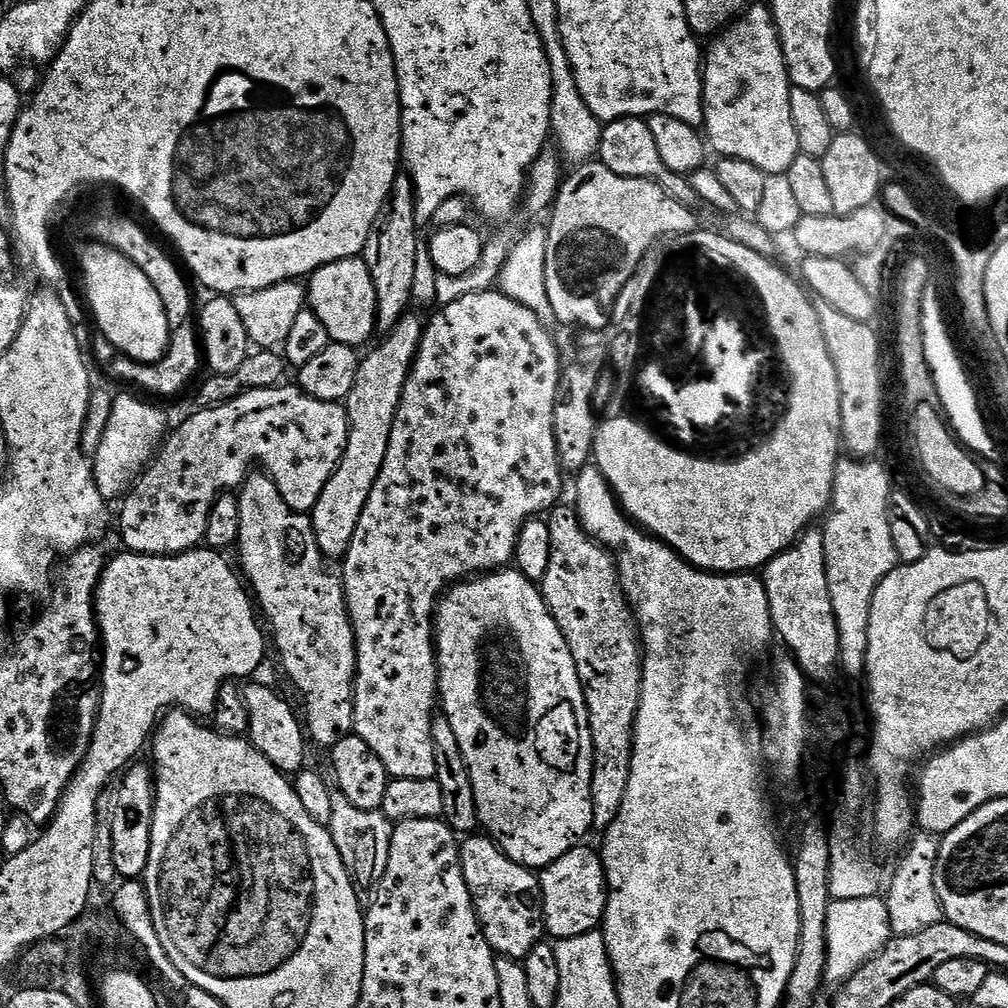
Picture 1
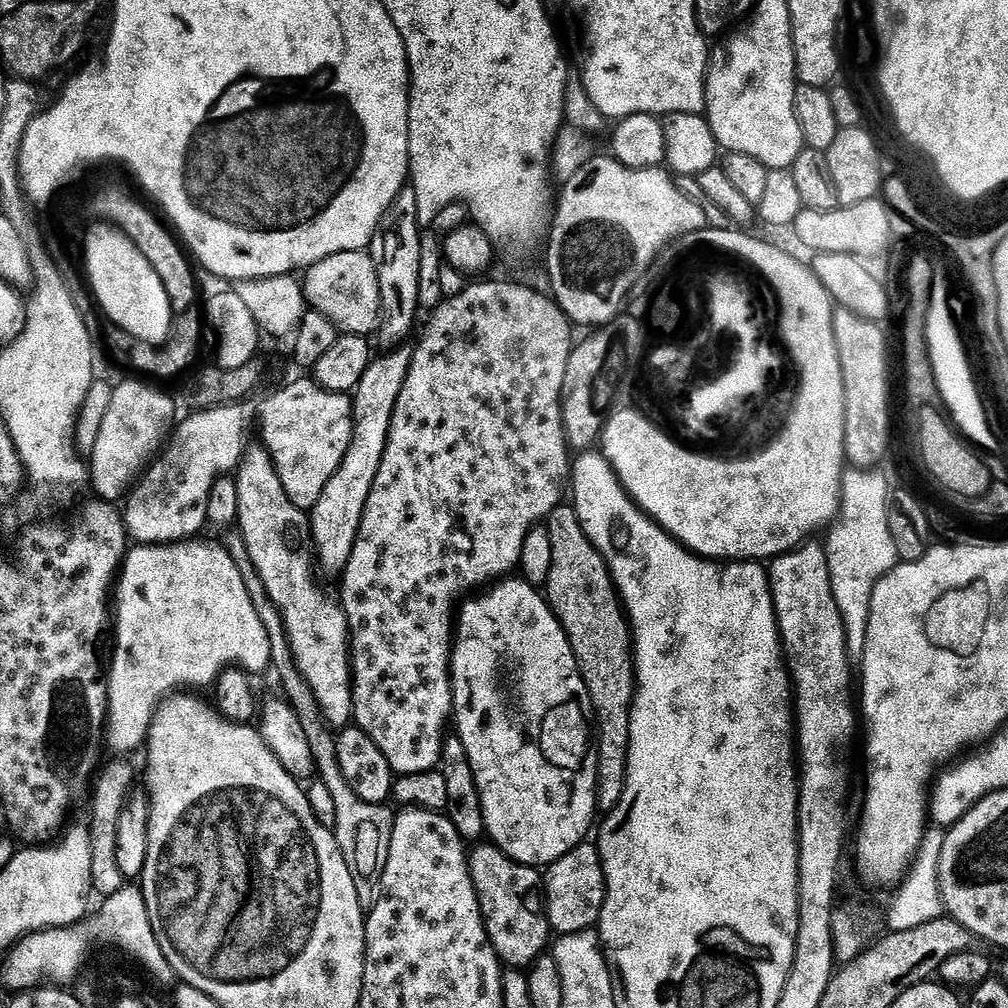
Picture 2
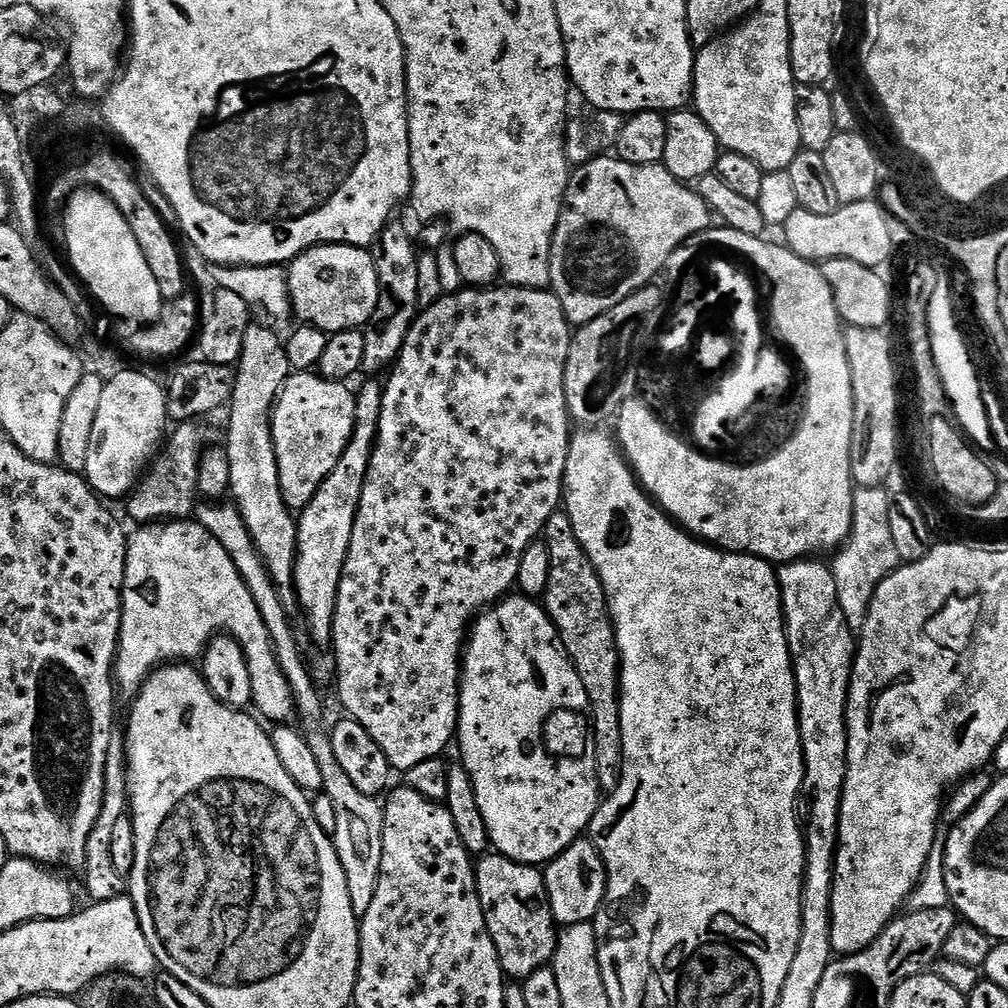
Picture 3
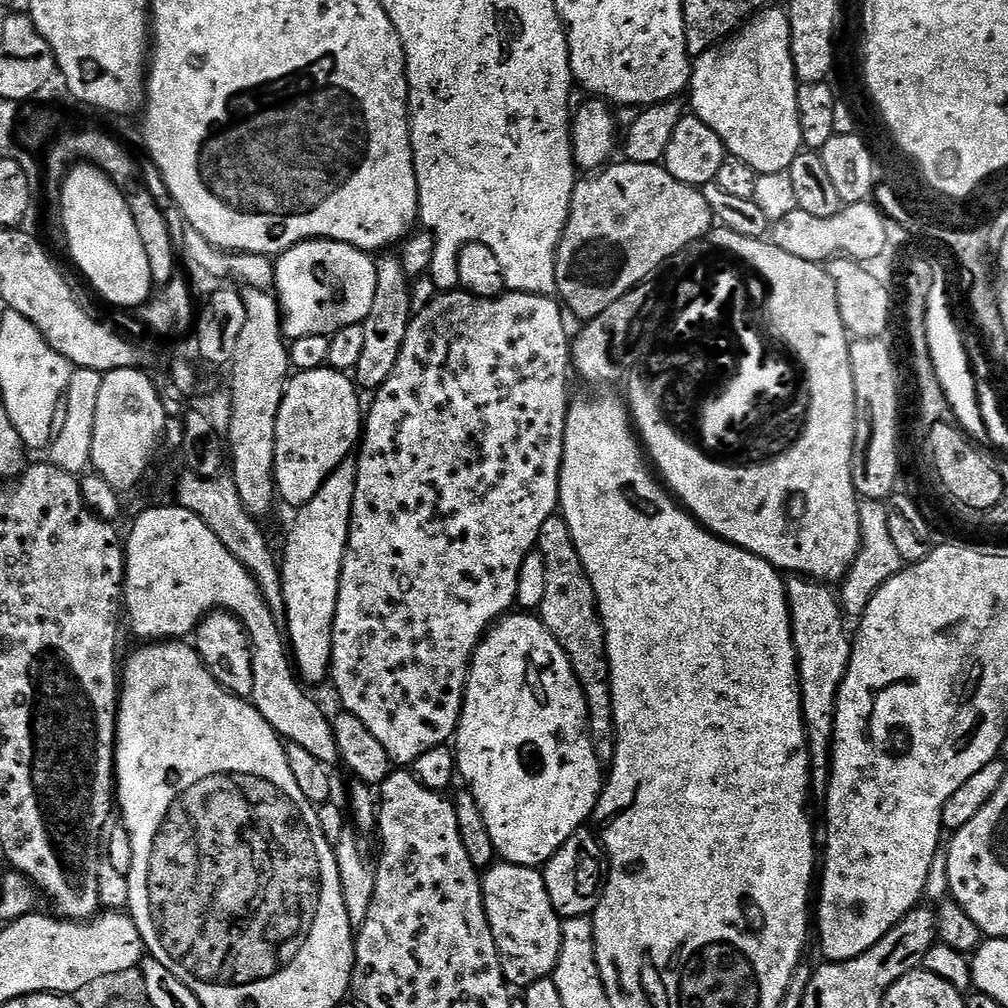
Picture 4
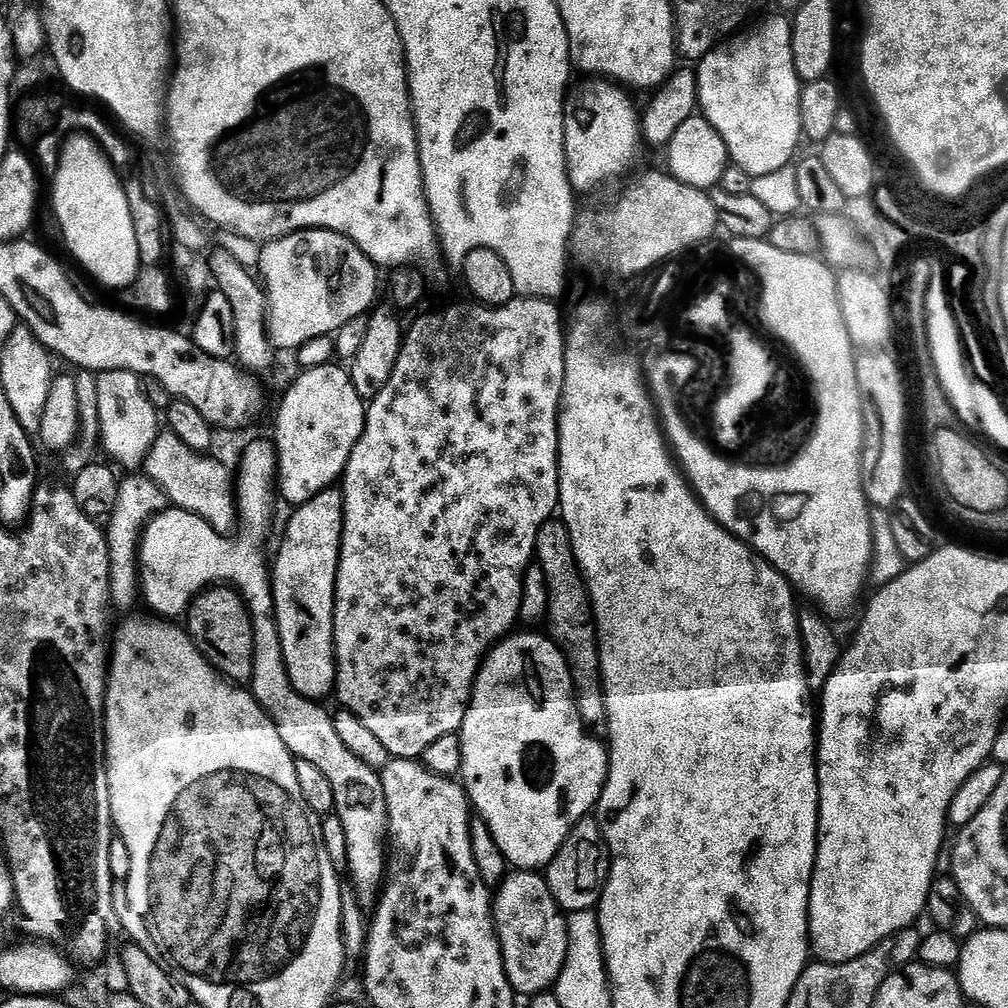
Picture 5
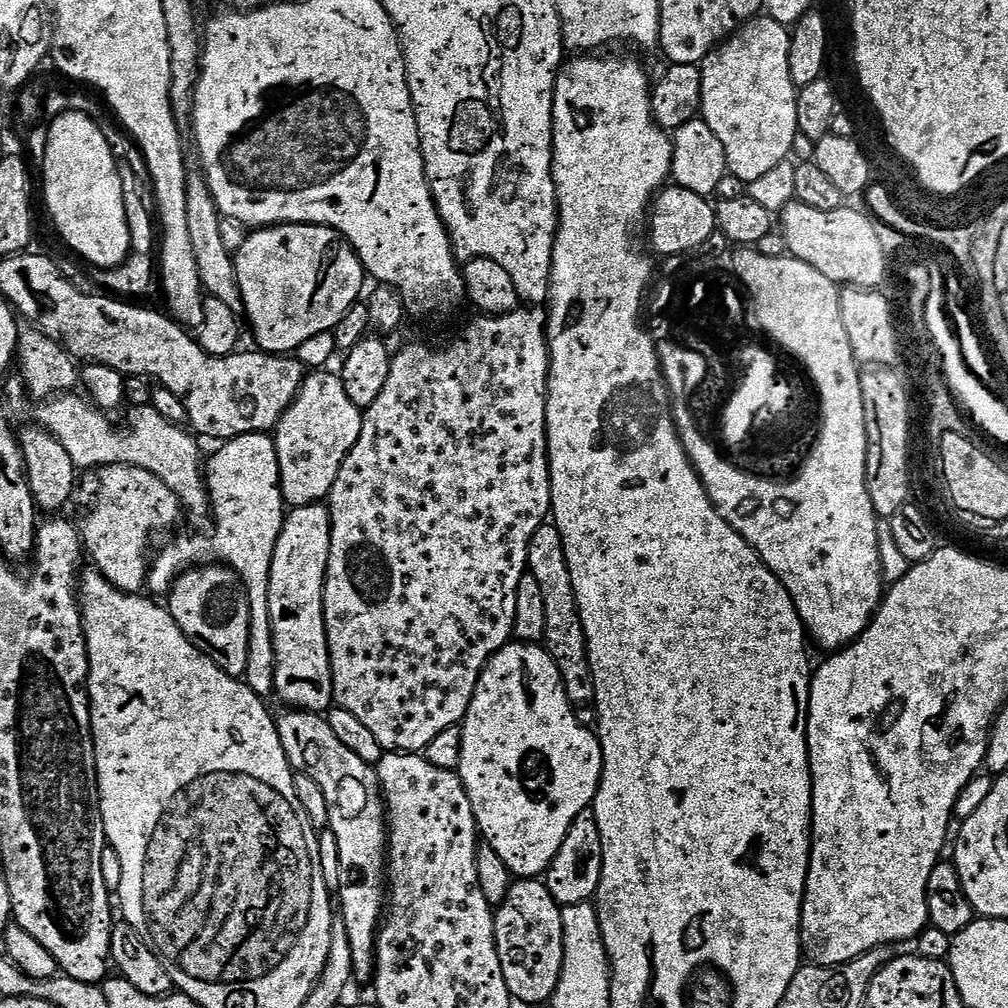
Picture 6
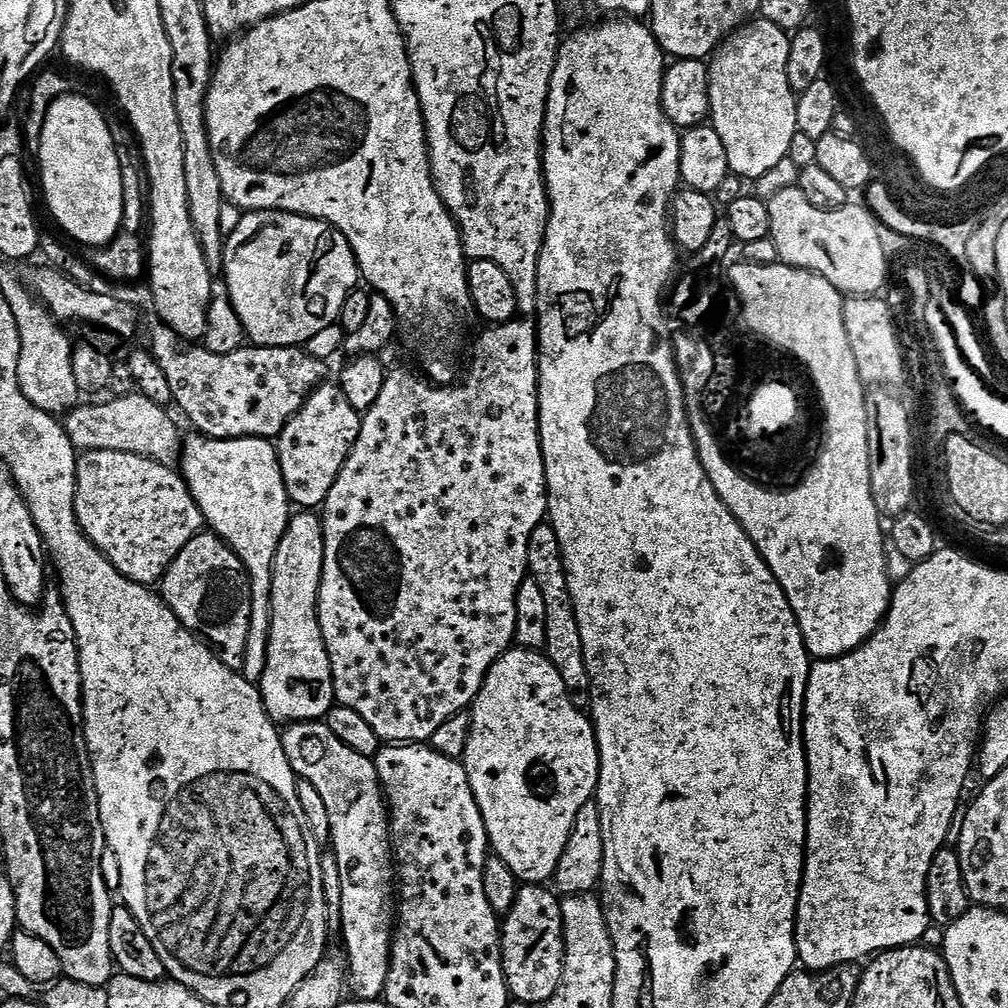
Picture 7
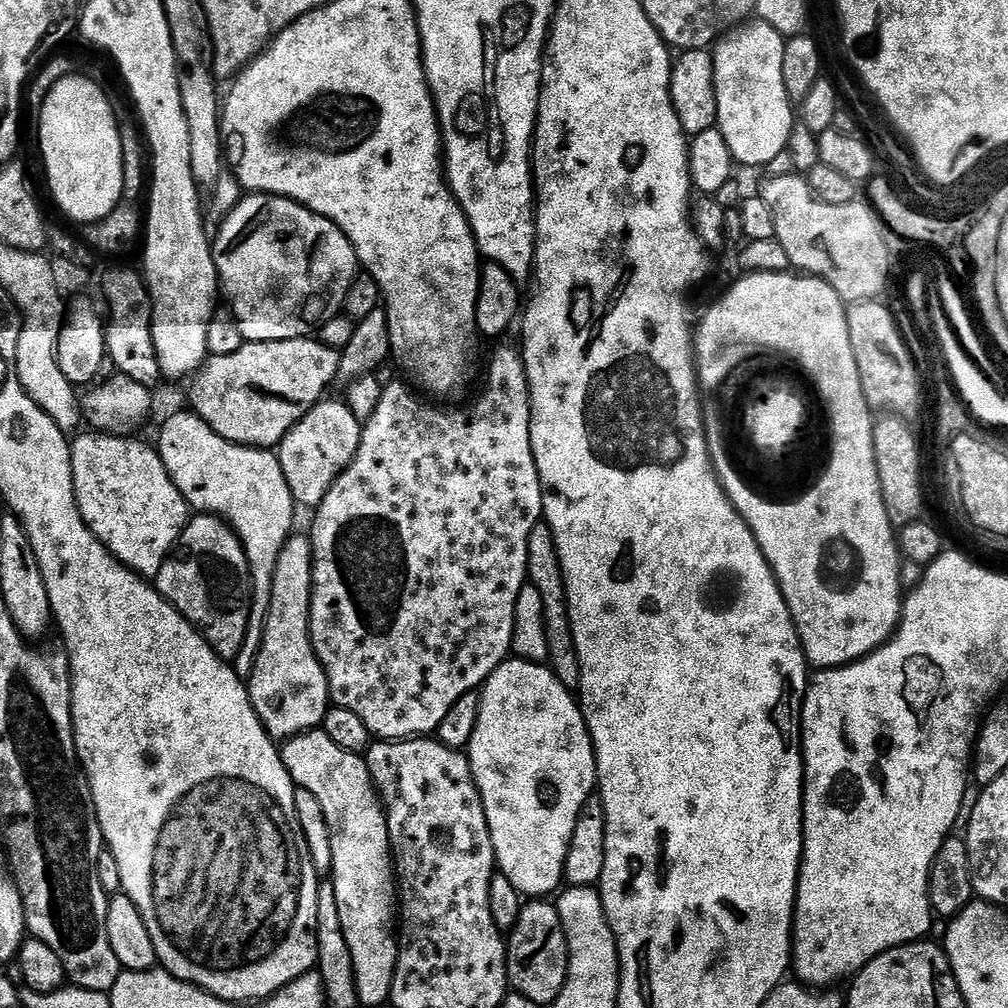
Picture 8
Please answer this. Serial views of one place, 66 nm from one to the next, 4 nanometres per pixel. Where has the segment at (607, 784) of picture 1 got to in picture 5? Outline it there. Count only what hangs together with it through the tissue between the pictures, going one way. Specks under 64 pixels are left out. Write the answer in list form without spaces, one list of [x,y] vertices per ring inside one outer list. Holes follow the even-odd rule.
[[[550,519],[542,526],[542,530],[538,530],[534,560],[542,570],[548,587],[546,632],[568,659],[568,669],[572,675],[572,687],[580,717],[584,719],[585,725],[603,725],[606,702],[600,673],[600,651],[596,641],[596,621],[592,619],[588,590],[584,586],[580,567],[576,564],[576,555],[572,553],[570,534],[563,520]]]

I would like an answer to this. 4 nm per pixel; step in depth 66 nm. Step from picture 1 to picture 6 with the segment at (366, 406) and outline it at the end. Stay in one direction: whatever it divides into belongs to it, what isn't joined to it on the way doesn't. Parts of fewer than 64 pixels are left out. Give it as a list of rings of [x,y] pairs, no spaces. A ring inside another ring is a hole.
[[[327,503],[292,508],[284,518],[268,583],[276,659],[275,695],[280,695],[289,709],[317,714],[327,713],[334,704],[334,678],[324,617],[324,583],[328,577],[331,534],[332,513]]]

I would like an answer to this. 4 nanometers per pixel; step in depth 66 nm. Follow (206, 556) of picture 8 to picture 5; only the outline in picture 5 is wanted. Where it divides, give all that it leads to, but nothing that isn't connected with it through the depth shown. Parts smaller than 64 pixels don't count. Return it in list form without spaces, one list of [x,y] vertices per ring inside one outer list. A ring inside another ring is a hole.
[[[231,586],[205,588],[191,601],[186,613],[186,631],[198,650],[214,665],[216,671],[237,686],[251,681],[256,657],[256,638],[252,635],[252,615],[243,596]]]

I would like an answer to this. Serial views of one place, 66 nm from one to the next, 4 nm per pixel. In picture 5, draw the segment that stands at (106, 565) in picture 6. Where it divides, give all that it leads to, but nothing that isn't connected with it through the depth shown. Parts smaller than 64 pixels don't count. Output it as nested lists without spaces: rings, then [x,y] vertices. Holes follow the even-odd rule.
[[[130,474],[118,485],[118,500],[116,509],[109,516],[105,536],[107,538],[108,558],[111,572],[111,607],[124,613],[131,613],[138,604],[139,599],[139,566],[137,552],[139,550],[139,537],[143,526],[155,514],[167,509],[167,496],[159,486],[143,474]]]

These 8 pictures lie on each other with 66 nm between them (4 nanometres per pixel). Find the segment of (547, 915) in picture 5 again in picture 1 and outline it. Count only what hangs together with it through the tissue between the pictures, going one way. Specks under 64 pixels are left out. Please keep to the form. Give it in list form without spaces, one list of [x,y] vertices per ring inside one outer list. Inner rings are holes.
[[[472,834],[465,840],[460,844],[460,865],[486,942],[497,956],[523,962],[546,936],[539,875],[511,860],[487,834]]]

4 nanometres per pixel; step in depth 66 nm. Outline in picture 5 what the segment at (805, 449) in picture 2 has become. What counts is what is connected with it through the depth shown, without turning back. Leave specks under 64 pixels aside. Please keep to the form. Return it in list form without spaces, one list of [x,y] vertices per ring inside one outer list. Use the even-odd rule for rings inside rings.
[[[754,238],[735,239],[736,252],[740,252],[740,256],[744,256],[744,260],[748,260],[748,266],[756,268],[756,272],[760,272],[760,276],[764,276],[764,309],[766,309],[768,316],[768,324],[772,324],[772,328],[776,328],[776,332],[780,332],[780,336],[784,336],[784,340],[788,340],[788,344],[792,344],[792,348],[796,348],[796,352],[800,352],[800,356],[804,356],[808,368],[812,368],[812,376],[816,376],[816,388],[820,388],[820,432],[816,432],[816,440],[812,440],[812,448],[808,448],[808,453],[805,456],[800,456],[800,460],[796,460],[796,464],[792,464],[792,468],[783,468],[781,472],[748,472],[744,468],[728,468],[728,464],[723,464],[722,461],[716,460],[716,456],[712,456],[715,447],[707,444],[700,448],[700,444],[696,444],[696,440],[692,440],[692,436],[688,436],[688,428],[684,428],[684,424],[680,424],[680,420],[676,420],[676,412],[672,412],[672,416],[668,416],[668,429],[663,433],[675,459],[678,461],[679,467],[682,469],[688,483],[692,485],[692,491],[695,492],[704,509],[727,532],[734,534],[738,539],[749,545],[761,560],[766,560],[773,568],[777,568],[801,597],[804,595],[806,599],[813,600],[817,604],[815,607],[825,617],[844,616],[847,612],[855,610],[856,603],[859,602],[860,595],[864,592],[864,580],[866,584],[866,577],[870,572],[872,562],[872,512],[870,511],[868,499],[864,496],[864,485],[862,483],[862,453],[866,429],[864,426],[864,404],[860,401],[858,378],[856,377],[857,353],[854,351],[850,334],[846,330],[846,318],[842,318],[842,306],[836,289],[837,273],[823,259],[817,258],[815,260],[812,254],[778,250],[768,238],[762,240],[755,240]]]

